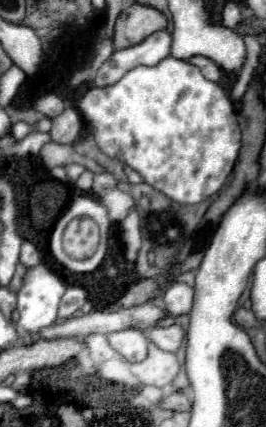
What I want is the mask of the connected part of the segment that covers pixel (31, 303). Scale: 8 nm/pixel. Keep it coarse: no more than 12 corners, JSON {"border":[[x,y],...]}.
{"border":[[33,267],[17,291],[21,345],[57,319],[65,283]]}

